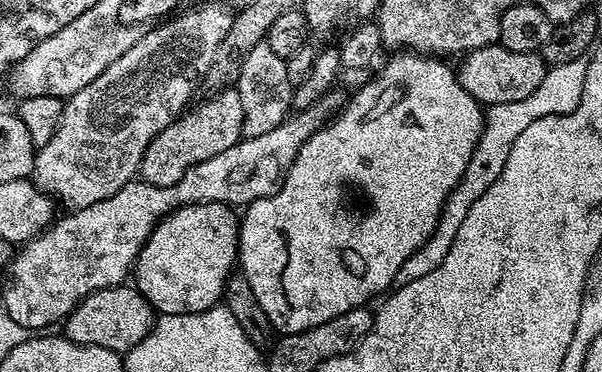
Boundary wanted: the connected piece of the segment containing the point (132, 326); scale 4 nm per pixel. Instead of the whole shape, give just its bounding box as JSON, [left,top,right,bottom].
[64,285,156,353]

